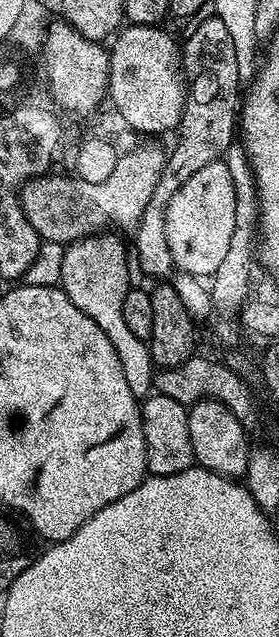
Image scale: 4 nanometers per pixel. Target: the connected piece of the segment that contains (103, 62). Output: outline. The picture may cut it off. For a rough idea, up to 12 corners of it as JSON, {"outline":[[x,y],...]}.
{"outline":[[67,22],[43,35],[52,98],[95,115],[109,51]]}

